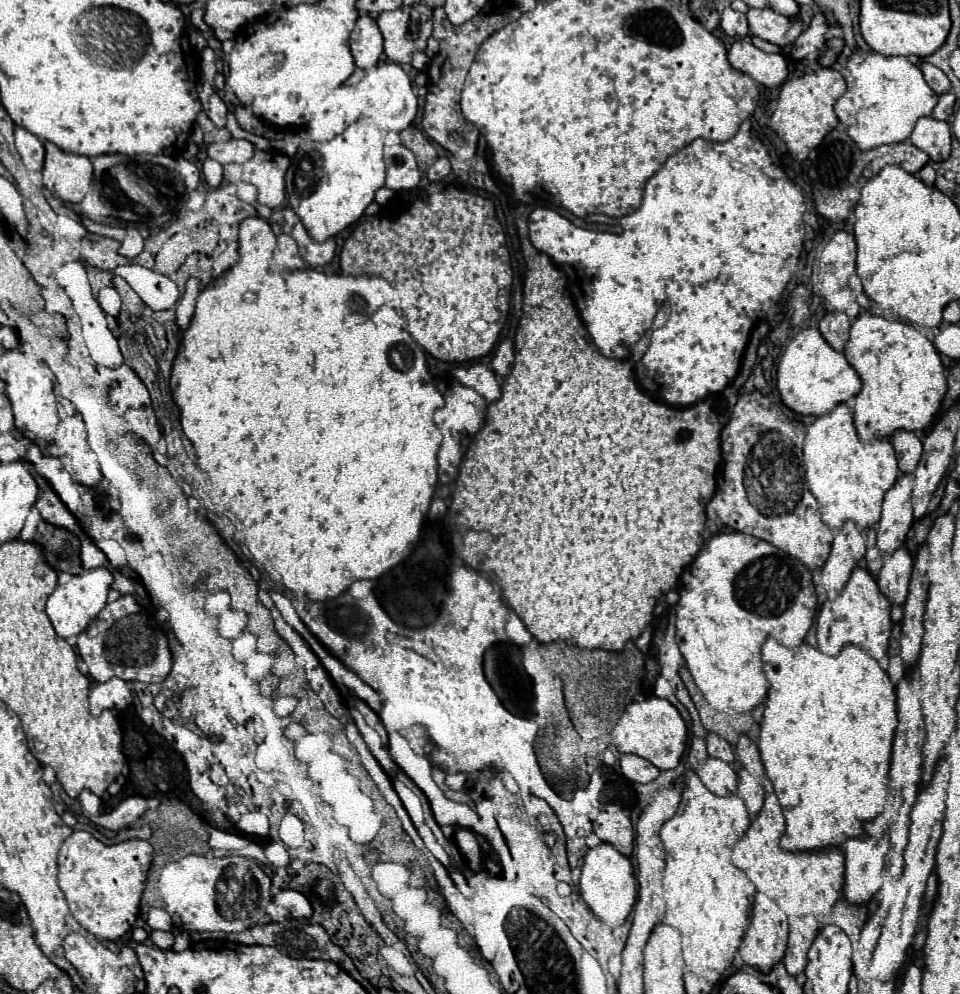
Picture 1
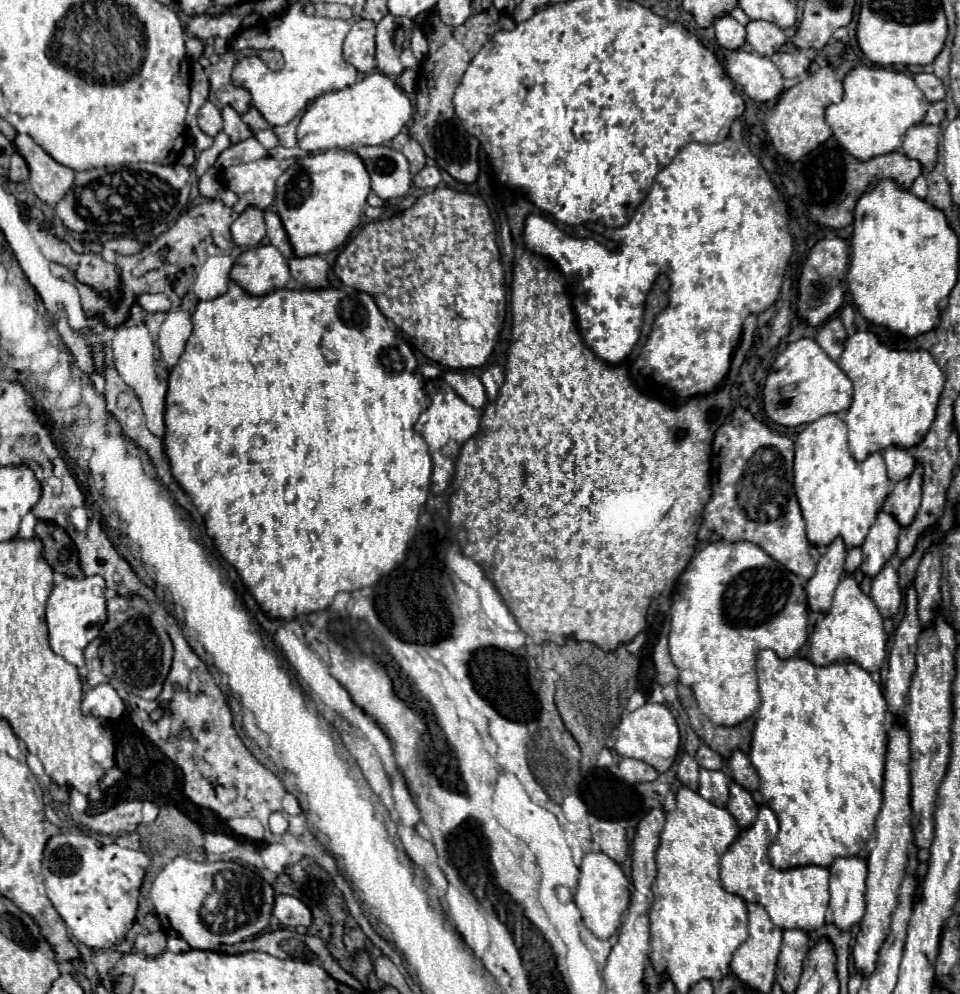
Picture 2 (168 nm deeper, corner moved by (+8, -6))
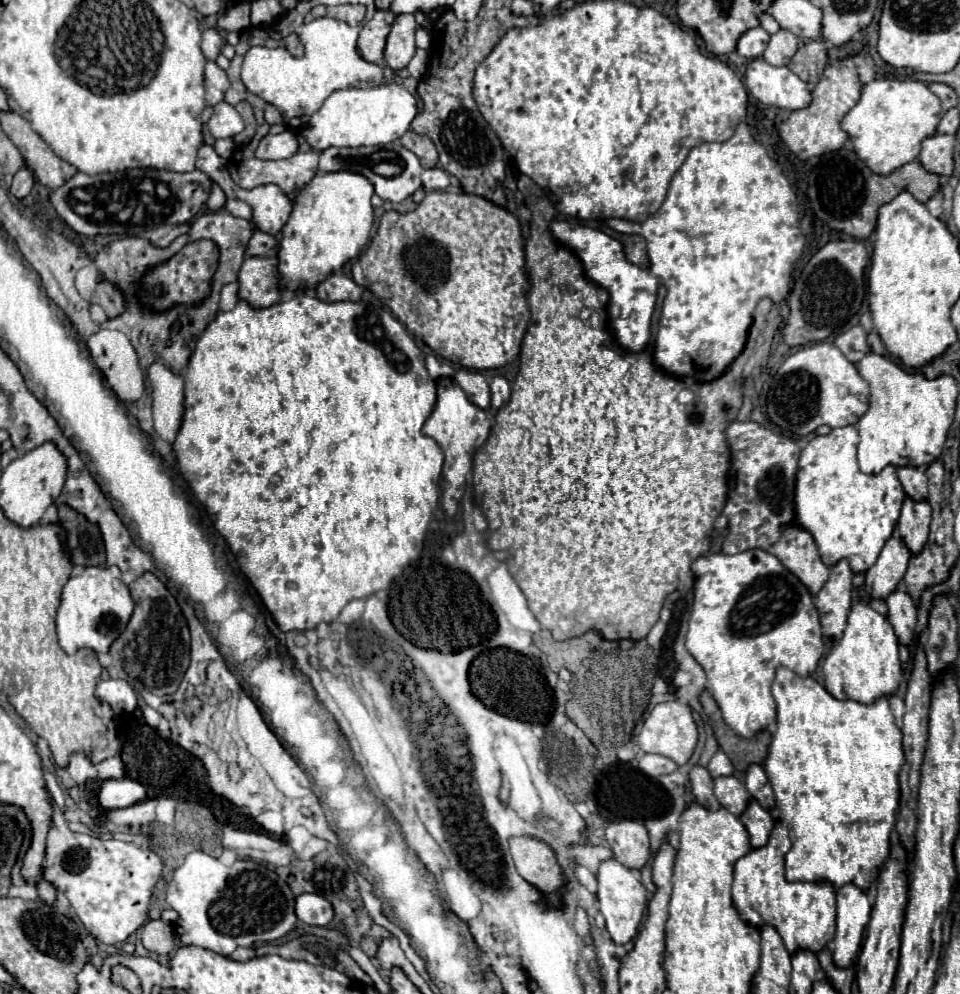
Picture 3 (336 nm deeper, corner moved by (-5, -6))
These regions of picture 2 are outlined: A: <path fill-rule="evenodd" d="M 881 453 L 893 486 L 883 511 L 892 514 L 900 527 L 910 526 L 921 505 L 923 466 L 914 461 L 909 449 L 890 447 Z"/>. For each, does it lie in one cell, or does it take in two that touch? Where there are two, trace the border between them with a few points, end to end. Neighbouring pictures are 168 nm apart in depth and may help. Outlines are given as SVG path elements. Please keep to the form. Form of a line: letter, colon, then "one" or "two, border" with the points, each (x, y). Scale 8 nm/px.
A: two, border (917, 464), (907, 478), (898, 481), (893, 486)

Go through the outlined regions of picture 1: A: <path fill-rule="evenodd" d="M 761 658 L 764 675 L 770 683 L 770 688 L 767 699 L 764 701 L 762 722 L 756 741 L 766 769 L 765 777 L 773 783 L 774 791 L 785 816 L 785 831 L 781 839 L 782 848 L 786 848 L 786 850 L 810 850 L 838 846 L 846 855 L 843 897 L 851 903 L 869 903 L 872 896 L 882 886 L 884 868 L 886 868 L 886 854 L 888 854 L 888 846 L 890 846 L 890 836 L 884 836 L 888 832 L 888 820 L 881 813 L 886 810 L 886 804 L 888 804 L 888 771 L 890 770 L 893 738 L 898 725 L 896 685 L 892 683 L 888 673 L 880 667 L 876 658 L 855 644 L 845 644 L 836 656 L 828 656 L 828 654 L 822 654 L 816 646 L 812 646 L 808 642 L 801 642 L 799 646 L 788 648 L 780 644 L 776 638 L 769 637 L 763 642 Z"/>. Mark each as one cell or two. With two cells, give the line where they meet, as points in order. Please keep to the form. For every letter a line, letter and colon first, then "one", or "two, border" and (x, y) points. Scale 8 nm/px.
A: two, border (880, 814), (874, 815), (862, 825), (862, 833), (860, 835), (850, 836), (838, 846)

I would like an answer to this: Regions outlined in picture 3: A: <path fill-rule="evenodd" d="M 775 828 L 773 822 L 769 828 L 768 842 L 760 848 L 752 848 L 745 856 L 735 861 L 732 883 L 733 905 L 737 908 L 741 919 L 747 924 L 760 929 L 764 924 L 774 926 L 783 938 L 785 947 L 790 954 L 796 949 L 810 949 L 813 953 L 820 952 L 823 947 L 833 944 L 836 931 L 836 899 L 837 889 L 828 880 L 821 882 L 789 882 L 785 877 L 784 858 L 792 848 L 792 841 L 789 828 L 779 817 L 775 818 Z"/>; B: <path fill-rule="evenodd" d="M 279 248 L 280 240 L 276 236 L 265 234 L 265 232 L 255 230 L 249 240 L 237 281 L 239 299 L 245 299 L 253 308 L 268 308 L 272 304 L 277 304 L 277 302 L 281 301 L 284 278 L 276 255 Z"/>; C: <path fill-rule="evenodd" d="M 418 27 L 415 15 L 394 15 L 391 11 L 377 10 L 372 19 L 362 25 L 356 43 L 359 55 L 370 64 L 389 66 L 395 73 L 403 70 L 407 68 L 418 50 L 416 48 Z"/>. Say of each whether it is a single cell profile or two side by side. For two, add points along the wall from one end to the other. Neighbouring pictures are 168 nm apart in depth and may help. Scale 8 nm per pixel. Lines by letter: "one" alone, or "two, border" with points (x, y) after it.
A: one
B: two, border (246, 255), (261, 255), (275, 255)
C: two, border (396, 15), (384, 45), (383, 62), (385, 64)

